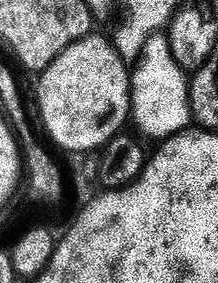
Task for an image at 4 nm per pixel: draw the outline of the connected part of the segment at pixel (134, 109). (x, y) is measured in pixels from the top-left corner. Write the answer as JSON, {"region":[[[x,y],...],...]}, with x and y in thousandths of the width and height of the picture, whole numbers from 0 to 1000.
{"region":[[[729,117],[693,131],[670,148],[651,191],[624,212],[596,272],[596,389],[610,431],[633,431],[633,449],[688,491],[757,498],[784,491],[794,477],[821,473],[876,445],[881,410],[872,403],[872,300],[858,254],[789,201],[775,134],[757,120]]]}

